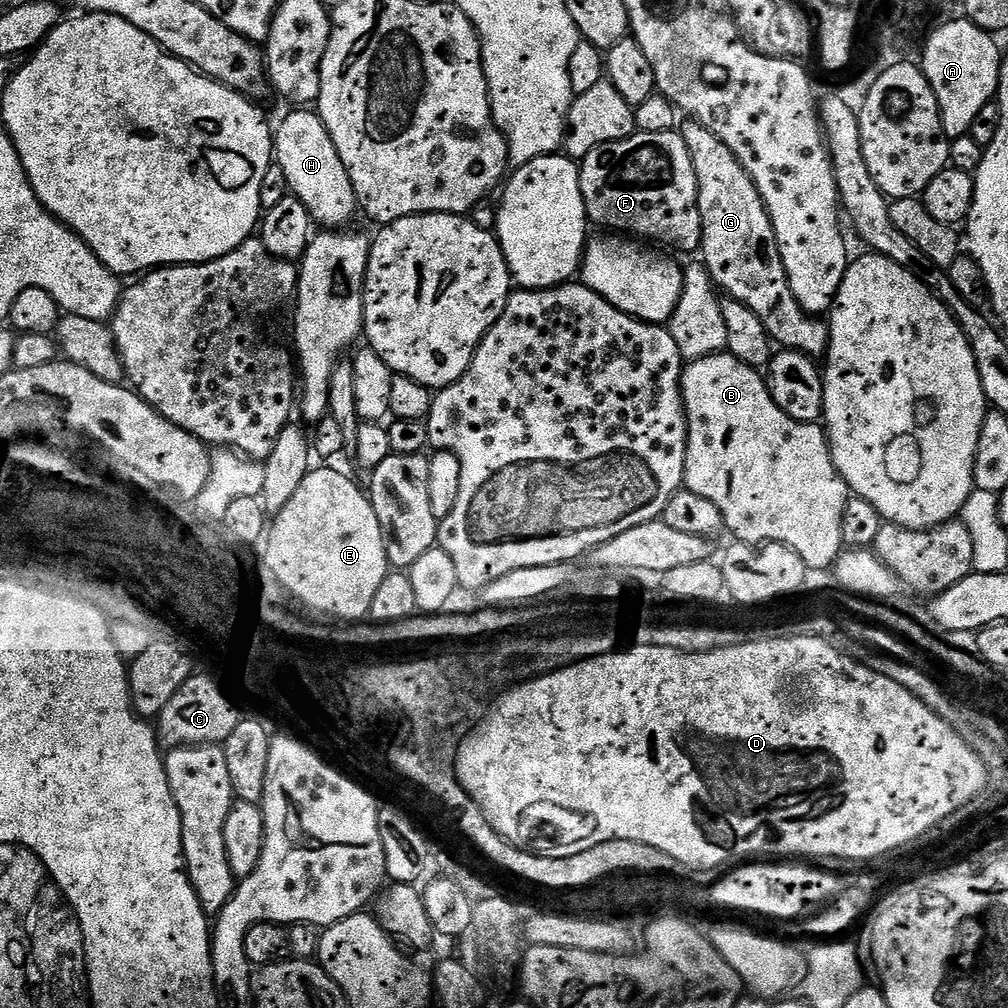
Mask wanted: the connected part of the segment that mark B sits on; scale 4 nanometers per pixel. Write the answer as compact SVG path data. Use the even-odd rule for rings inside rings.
M727 351L715 352L712 356L687 361L680 373L680 389L682 390L682 402L684 413L688 423L688 441L686 442L686 462L684 463L683 487L689 492L699 494L701 498L714 502L718 510L722 510L724 527L730 533L733 532L735 539L741 544L763 546L766 544L784 544L792 548L798 558L809 570L816 568L831 569L844 548L842 538L842 514L846 510L846 502L849 498L848 484L842 478L842 474L834 466L832 461L832 446L830 437L819 423L807 424L790 418L782 410L778 410L778 402L770 398L768 381L757 369L738 362L738 358L728 355Z

